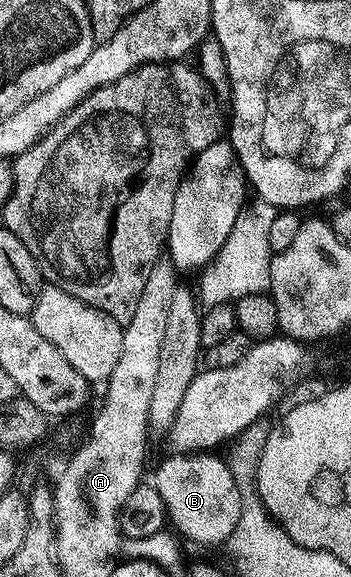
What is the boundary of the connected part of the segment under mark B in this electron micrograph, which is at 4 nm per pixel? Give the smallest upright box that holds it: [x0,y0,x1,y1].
[151,451,243,545]

